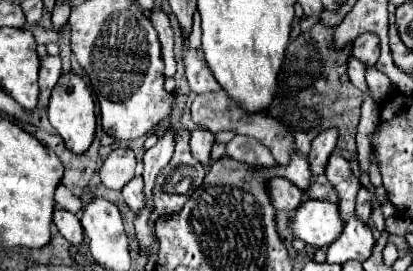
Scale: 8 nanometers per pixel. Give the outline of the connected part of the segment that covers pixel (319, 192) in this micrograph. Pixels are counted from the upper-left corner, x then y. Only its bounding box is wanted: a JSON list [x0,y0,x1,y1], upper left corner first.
[308,176,338,202]

